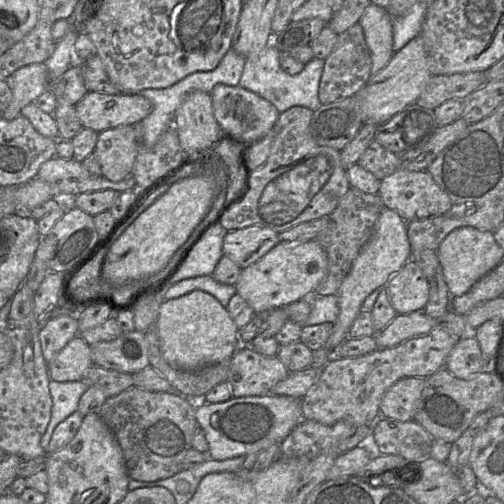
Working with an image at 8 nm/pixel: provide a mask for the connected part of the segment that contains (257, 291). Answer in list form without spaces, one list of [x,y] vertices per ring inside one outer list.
[[[317,240],[279,243],[258,261],[242,269],[235,287],[237,294],[255,313],[264,314],[302,300],[306,294],[315,291],[325,278],[327,270],[327,254]]]

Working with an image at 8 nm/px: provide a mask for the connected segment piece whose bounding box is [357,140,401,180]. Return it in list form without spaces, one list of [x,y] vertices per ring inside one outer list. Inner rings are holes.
[[[375,140],[369,144],[357,164],[380,180],[401,167],[399,156],[384,148]]]

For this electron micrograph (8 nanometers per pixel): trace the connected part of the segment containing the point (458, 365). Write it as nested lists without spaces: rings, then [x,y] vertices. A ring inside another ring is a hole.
[[[473,335],[460,338],[451,350],[445,368],[454,376],[462,379],[486,369],[479,343]]]

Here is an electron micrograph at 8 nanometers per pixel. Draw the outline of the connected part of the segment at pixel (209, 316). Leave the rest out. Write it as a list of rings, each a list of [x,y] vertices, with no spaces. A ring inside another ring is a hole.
[[[201,290],[164,300],[159,308],[156,326],[163,358],[179,370],[195,371],[230,361],[240,347],[238,328],[227,308],[214,296]]]

